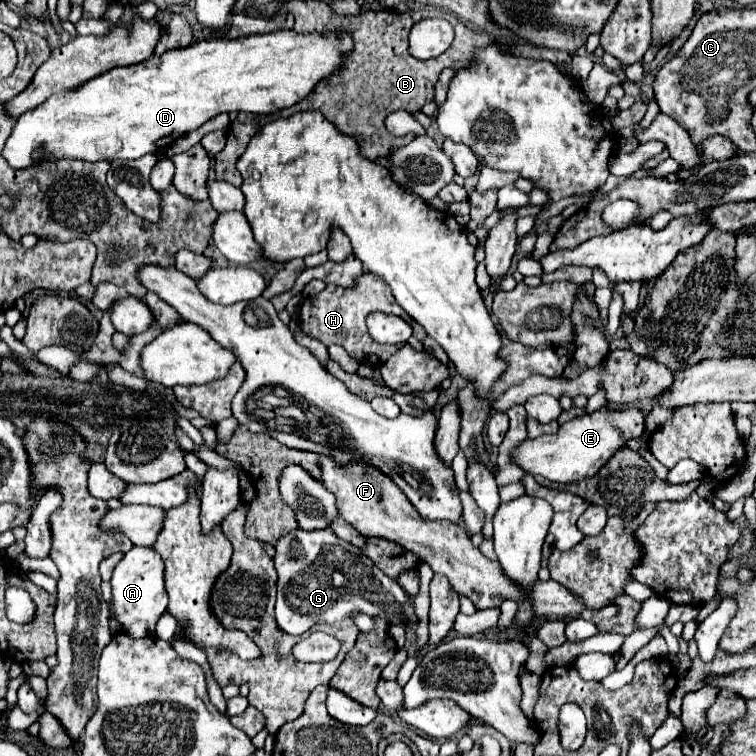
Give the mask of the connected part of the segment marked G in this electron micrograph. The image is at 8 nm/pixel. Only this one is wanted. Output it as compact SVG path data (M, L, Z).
M294 530L276 540L276 554L272 558L274 568L278 572L278 600L276 600L276 622L278 626L294 636L308 632L318 620L326 620L328 624L354 618L358 614L368 614L376 620L386 620L390 626L402 626L406 634L414 634L418 628L418 616L414 612L414 600L404 592L404 588L392 580L390 576L378 572L374 562L350 542L340 540L334 532L326 530Z

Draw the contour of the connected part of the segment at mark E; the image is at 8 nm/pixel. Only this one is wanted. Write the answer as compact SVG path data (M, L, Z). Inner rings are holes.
M608 404L592 414L576 416L562 424L556 434L544 434L534 440L524 440L514 450L514 460L528 474L540 474L552 482L578 482L594 476L618 448L624 448L628 440L642 436L646 430L646 414L640 408L610 408Z

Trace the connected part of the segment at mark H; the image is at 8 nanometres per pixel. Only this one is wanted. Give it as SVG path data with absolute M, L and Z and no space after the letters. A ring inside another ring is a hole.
M366 272L364 276L358 278L358 284L354 288L340 288L340 286L332 286L328 284L320 294L304 298L302 306L300 306L300 322L302 322L302 332L320 340L322 344L330 346L330 344L340 344L346 348L346 352L356 358L360 362L360 356L364 356L368 362L372 364L382 364L388 360L390 354L394 354L394 348L378 348L378 342L370 342L370 334L366 328L366 314L378 310L378 312L386 312L386 314L396 314L400 318L404 318L412 328L414 328L414 336L418 340L426 338L426 330L410 320L410 316L406 316L406 312L396 304L392 292L388 290L388 284L384 280L380 280L376 274Z

